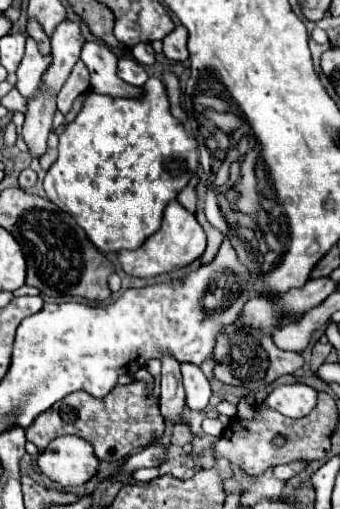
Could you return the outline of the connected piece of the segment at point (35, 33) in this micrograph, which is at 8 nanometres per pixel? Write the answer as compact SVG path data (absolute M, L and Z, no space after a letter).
M33 24L33 26L29 26L27 28L27 34L39 44L39 50L41 50L41 54L49 54L51 52L51 44L49 44L49 36L43 32L43 28L41 26L37 26L37 24Z

